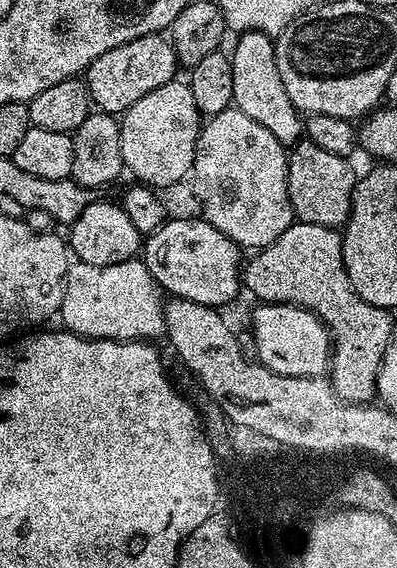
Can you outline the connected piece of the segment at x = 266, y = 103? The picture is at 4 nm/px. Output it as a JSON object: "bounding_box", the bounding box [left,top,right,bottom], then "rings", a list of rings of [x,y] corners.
{"bounding_box":[230,30,303,148],"rings":[[[256,30],[244,31],[238,38],[235,50],[230,55],[234,105],[245,112],[245,116],[252,117],[273,132],[273,136],[285,148],[290,148],[302,139],[303,122],[277,71],[274,41],[270,35]]]}

